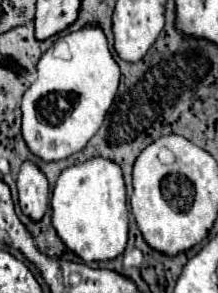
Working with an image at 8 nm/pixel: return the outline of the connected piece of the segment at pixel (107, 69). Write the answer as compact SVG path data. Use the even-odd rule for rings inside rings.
M88 23L64 37L70 57L56 57L48 49L36 67L36 81L22 97L22 135L34 155L44 161L66 159L84 149L100 129L118 91L120 67L98 23Z

